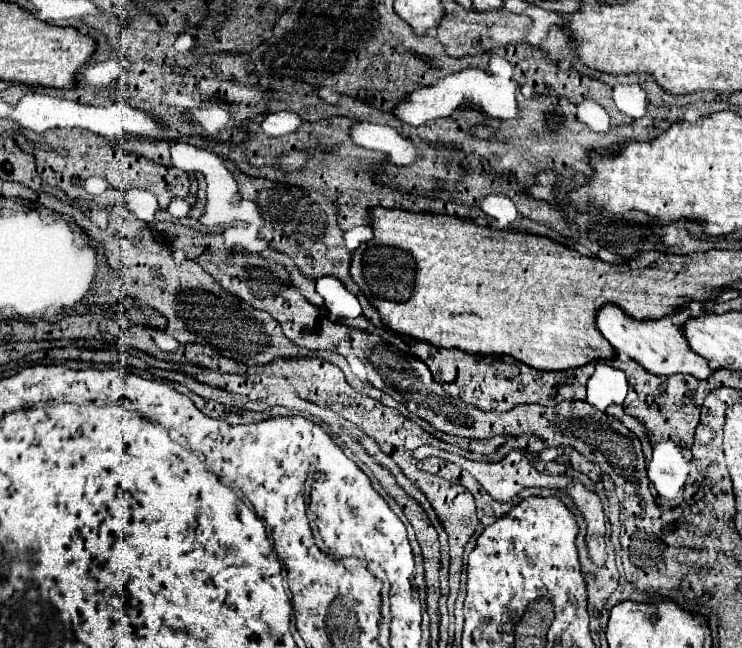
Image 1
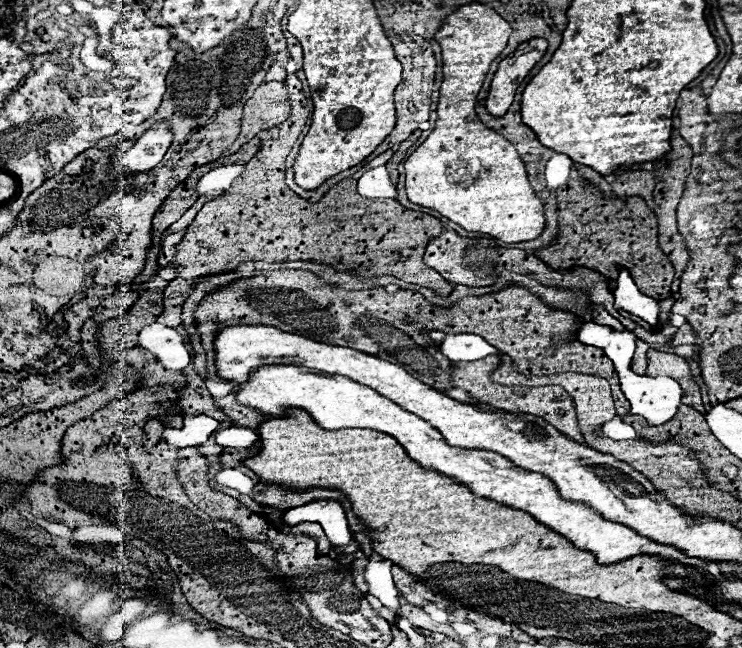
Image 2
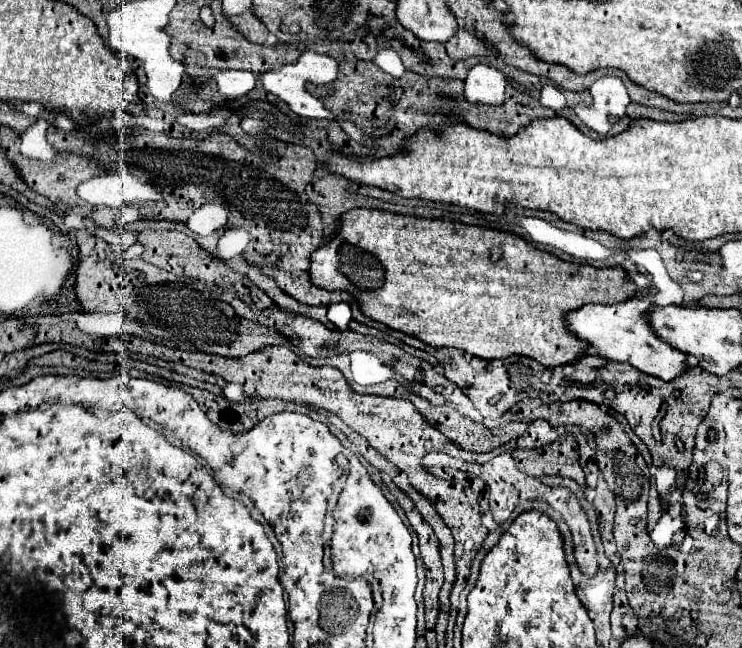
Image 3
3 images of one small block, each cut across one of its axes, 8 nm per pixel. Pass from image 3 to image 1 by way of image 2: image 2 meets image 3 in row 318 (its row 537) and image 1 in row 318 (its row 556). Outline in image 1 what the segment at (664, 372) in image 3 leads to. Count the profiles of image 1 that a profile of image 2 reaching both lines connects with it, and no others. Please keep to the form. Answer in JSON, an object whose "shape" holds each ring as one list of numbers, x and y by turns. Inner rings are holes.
{"shape":[[606,304,596,314,596,326,602,332,602,336,616,348,618,354,626,354,628,358,642,364,648,372,656,376,672,376,672,374,692,374,698,380,706,380,714,370,708,366,708,360,698,356,682,336,684,322,698,316,692,310,678,310,672,316,664,316,660,320,646,320,638,322,630,316,626,316,618,306]]}

